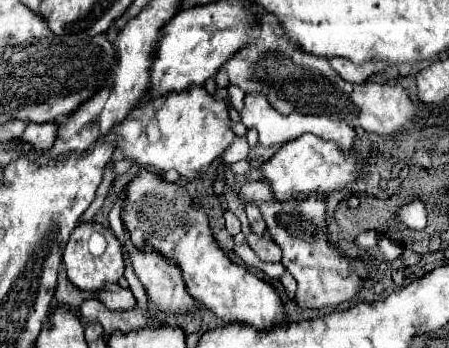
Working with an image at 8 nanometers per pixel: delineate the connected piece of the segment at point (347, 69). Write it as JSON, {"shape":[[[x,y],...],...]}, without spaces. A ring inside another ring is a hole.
{"shape":[[[333,57],[329,63],[349,83],[365,83],[371,75],[377,75],[387,69],[383,67],[383,63],[379,63],[379,67],[375,67],[375,63],[367,63],[367,67],[355,67],[355,63],[351,63],[349,59],[339,59],[339,57]]]}

